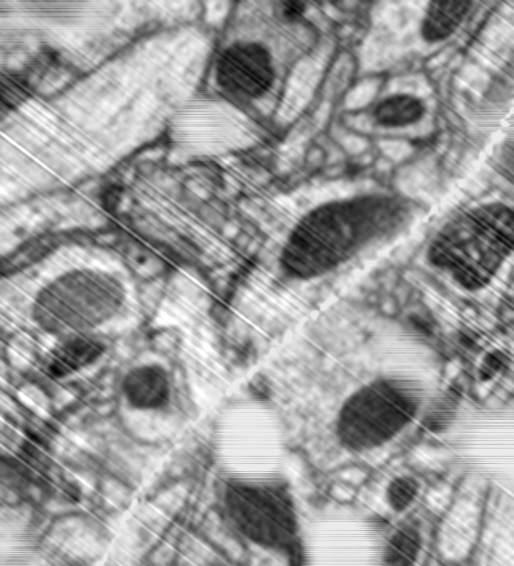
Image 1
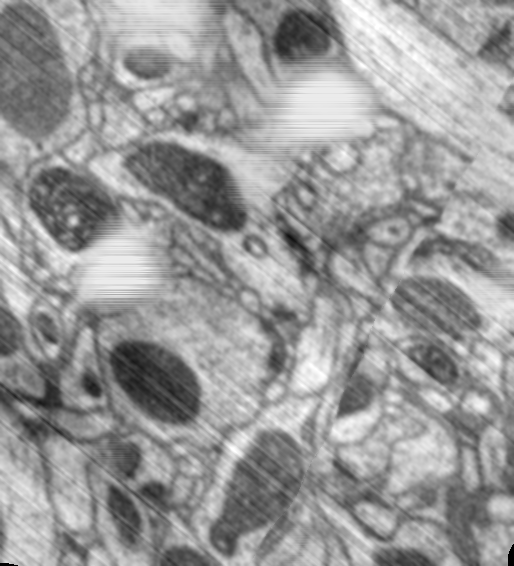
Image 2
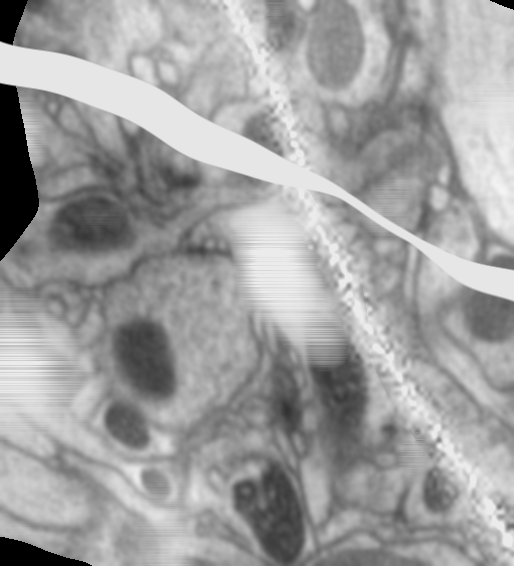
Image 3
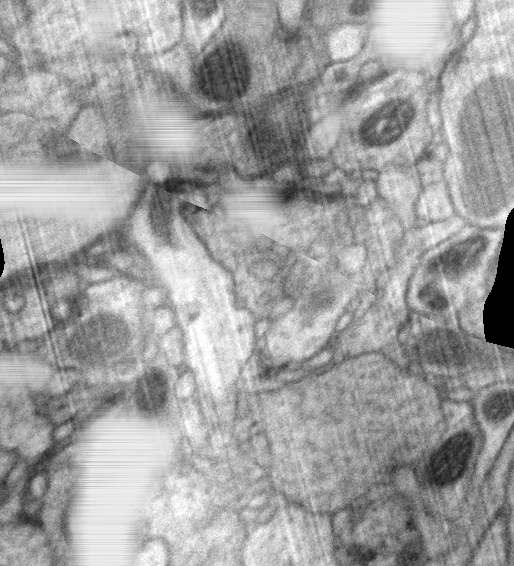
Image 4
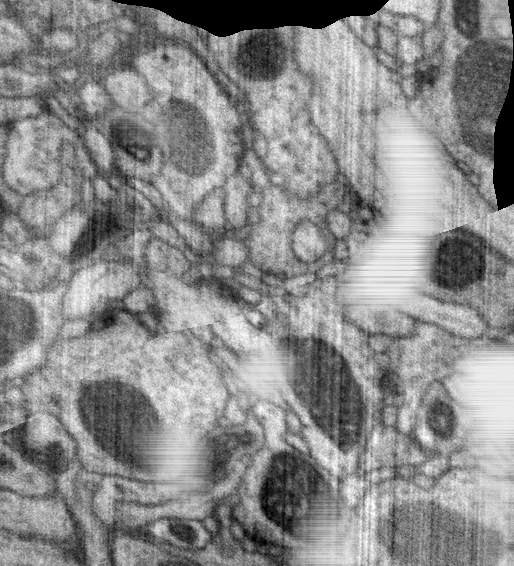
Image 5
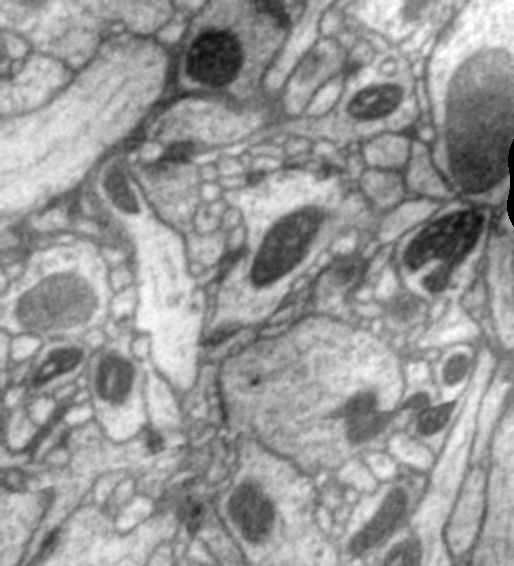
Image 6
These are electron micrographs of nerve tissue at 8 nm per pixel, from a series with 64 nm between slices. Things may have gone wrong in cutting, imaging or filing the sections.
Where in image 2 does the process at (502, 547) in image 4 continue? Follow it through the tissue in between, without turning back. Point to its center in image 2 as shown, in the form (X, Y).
(65, 460)

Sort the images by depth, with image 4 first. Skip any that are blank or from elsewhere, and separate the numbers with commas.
4, 6, 3, 1, 2, 5

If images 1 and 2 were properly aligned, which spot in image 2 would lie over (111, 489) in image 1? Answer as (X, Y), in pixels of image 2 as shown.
(389, 492)

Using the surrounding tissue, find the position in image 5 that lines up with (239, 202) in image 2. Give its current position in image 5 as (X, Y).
(299, 332)

